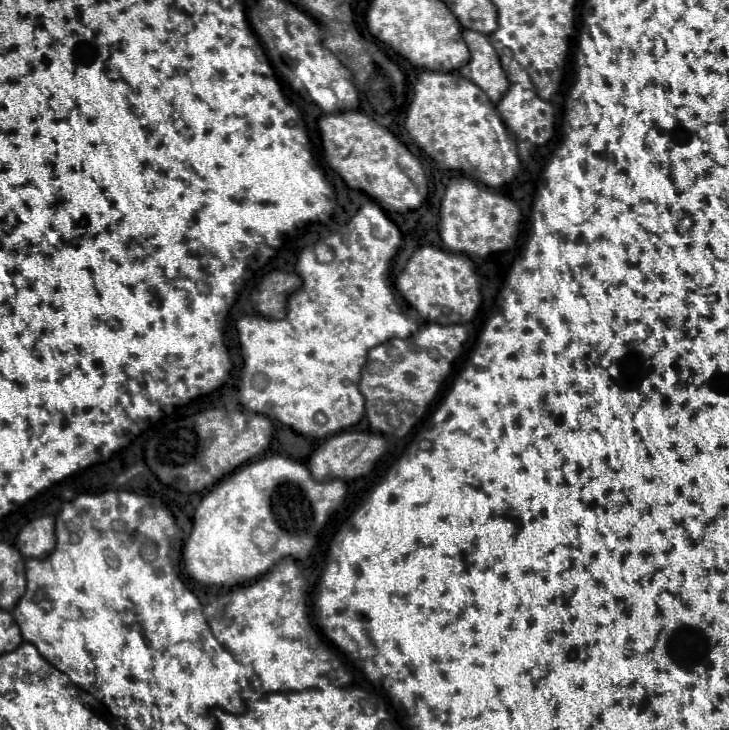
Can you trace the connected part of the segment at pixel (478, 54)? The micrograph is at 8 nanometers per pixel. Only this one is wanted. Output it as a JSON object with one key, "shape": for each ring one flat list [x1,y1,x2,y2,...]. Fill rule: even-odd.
{"shape":[[464,31,464,41,470,49,470,61,460,69,460,75,476,83,492,103,498,103,508,91,510,81,500,65,498,53,486,35,478,31]]}

